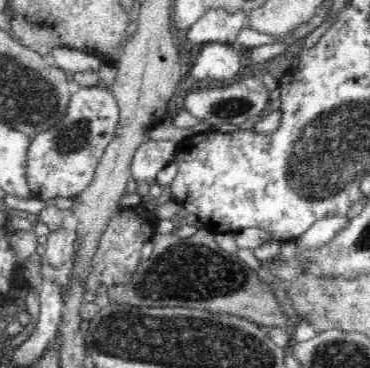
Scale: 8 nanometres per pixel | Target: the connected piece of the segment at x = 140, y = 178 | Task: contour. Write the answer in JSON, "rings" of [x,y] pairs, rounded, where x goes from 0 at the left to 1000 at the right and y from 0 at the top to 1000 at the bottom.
{"rings":[[[400,380],[386,386],[365,413],[351,443],[351,497],[400,497],[419,489],[427,467],[454,451],[470,429],[470,389],[422,386]]]}

